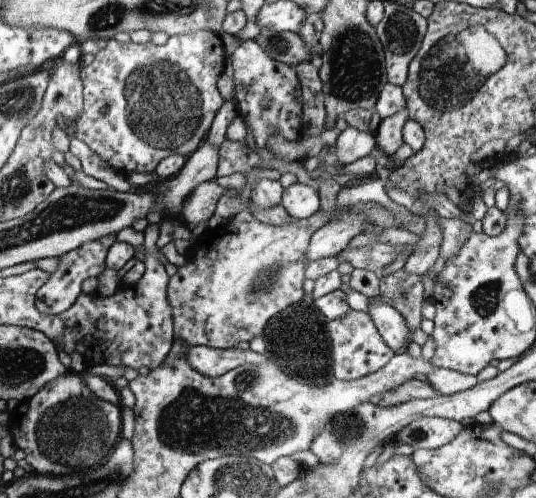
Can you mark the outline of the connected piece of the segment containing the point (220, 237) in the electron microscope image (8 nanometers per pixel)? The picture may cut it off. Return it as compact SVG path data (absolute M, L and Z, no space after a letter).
M374 201L336 203L329 213L318 209L307 219L290 217L284 225L253 220L235 225L228 222L216 229L208 227L193 243L186 262L178 268L168 285L168 303L174 315L174 345L164 367L174 362L184 345L227 349L242 341L250 344L254 337L262 335L270 317L305 297L302 267L312 235L332 223L332 219L348 213L364 217L365 229L361 233L366 235L376 235L397 226L421 236L426 230L425 217L411 215L407 226L400 226L401 220L396 219L396 214Z

